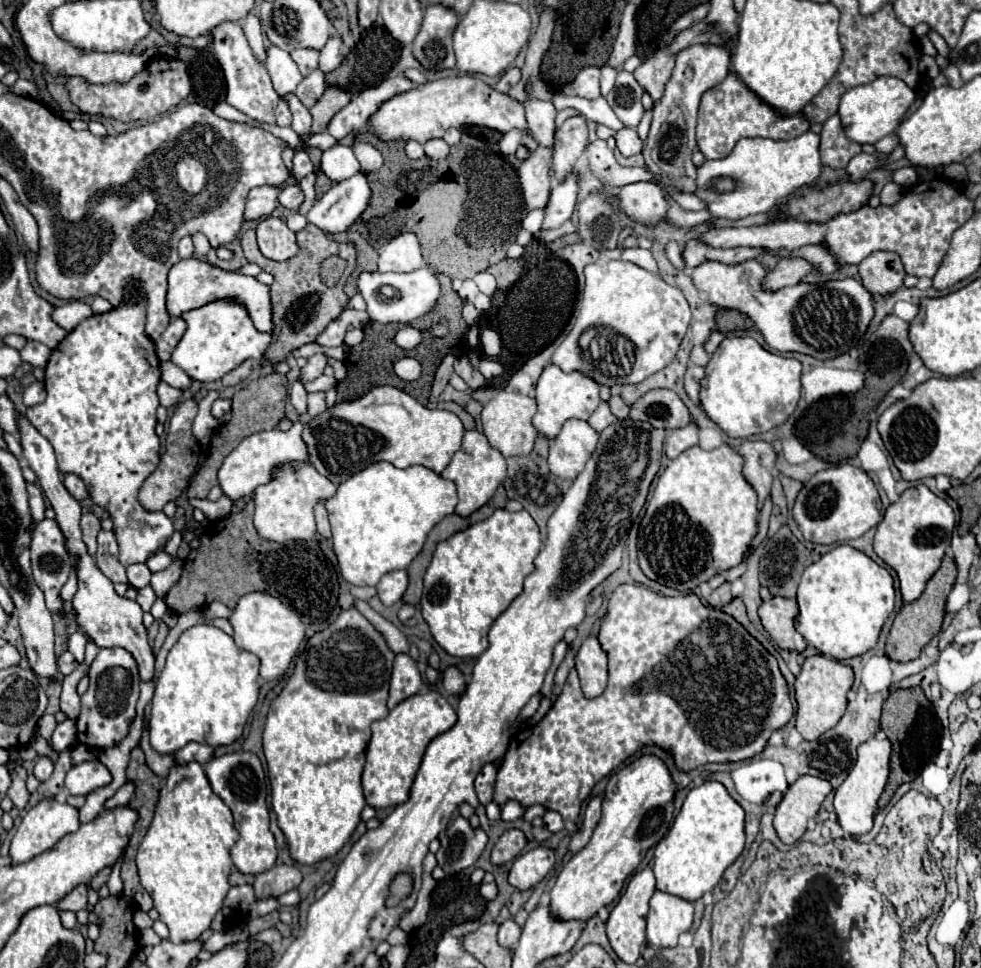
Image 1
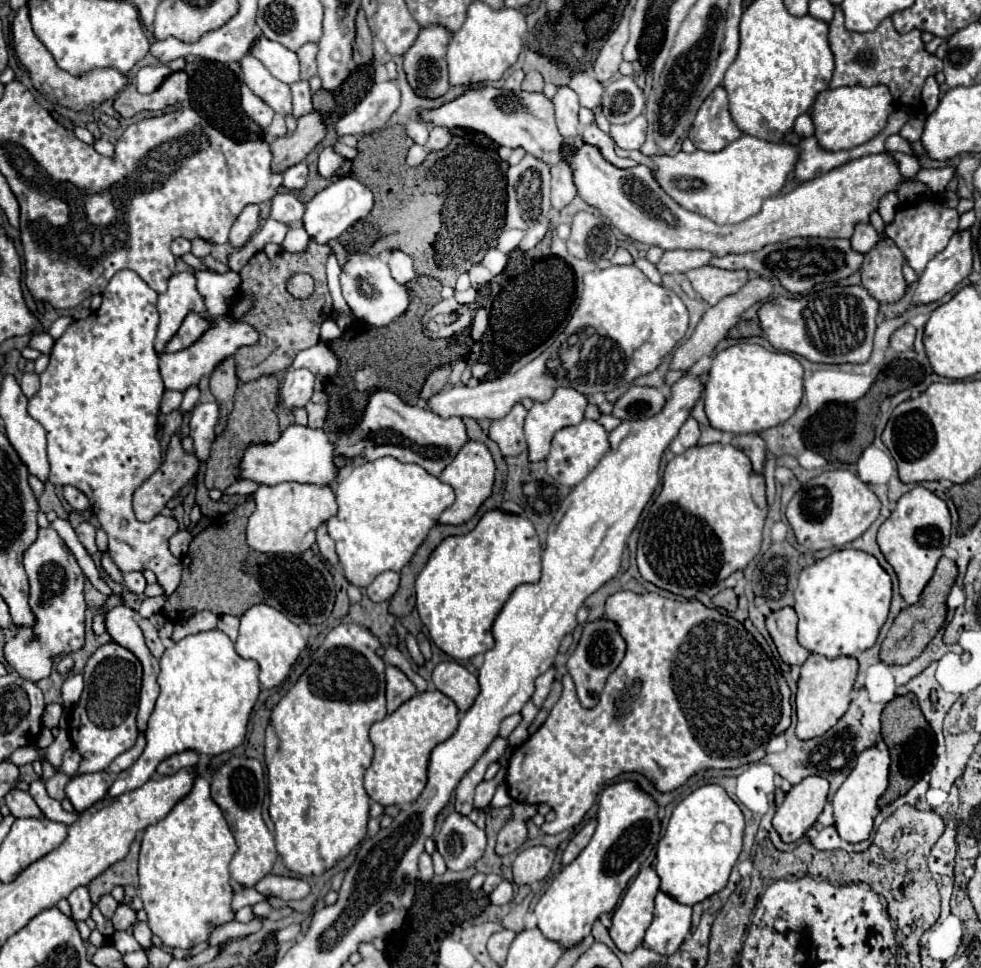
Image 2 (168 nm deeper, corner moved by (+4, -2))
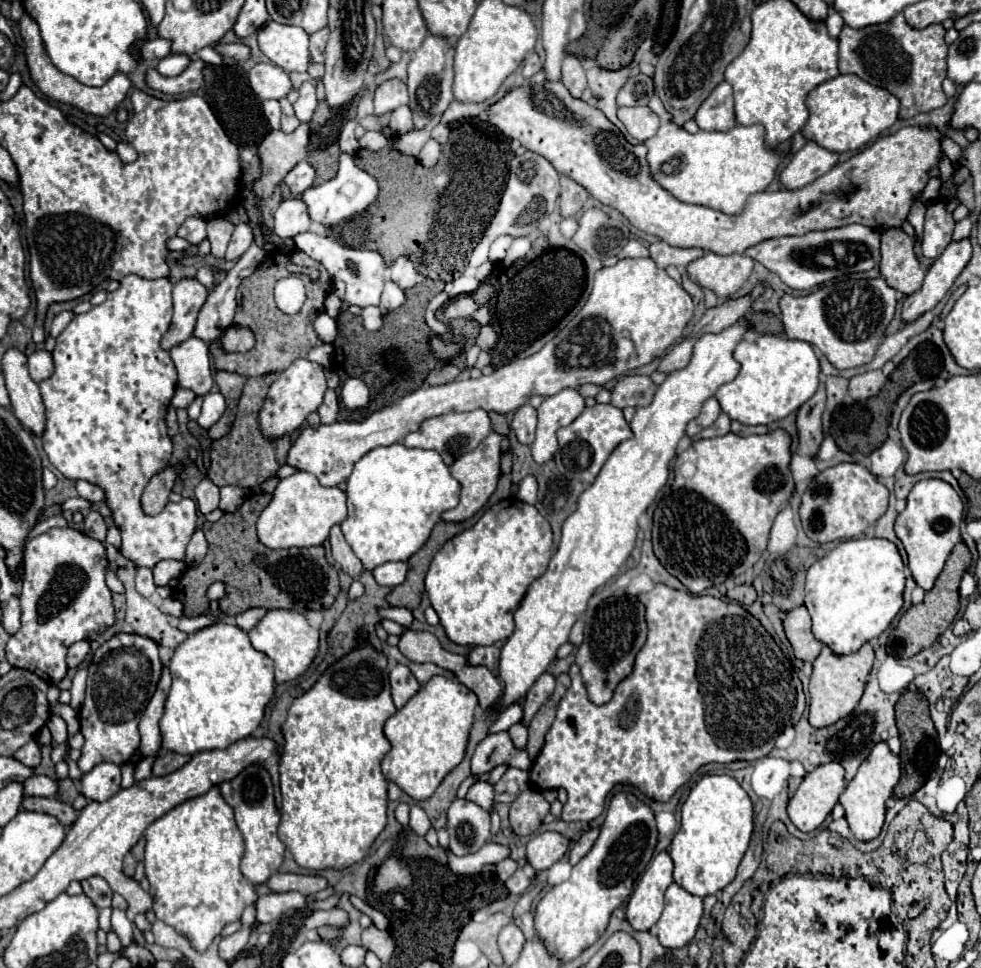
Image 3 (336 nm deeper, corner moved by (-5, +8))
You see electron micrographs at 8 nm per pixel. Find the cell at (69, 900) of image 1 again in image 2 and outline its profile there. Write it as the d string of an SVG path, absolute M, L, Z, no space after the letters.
M77 887L69 897L67 897L69 905L71 905L71 911L73 911L73 919L75 921L85 921L91 913L91 899L89 899L89 891L87 887Z

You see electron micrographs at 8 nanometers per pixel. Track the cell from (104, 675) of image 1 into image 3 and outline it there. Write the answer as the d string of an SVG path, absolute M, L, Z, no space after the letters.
M116 633L94 651L94 673L88 677L86 701L80 709L80 733L86 743L78 759L82 773L88 773L98 763L110 761L124 765L132 757L132 749L138 749L140 735L136 731L138 721L156 691L162 675L162 663L158 657L156 641L136 633Z

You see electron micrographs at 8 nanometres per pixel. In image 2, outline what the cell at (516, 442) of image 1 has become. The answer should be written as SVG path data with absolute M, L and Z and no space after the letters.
M515 403L515 407L503 417L493 419L489 425L489 439L493 439L501 453L507 455L519 455L527 449L525 435L523 435L523 421L525 421L527 409L521 403Z

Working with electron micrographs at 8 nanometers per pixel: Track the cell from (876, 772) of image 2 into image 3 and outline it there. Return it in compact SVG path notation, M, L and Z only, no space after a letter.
M878 743L860 765L856 777L846 785L846 791L840 795L840 805L845 811L843 818L858 841L872 841L880 835L886 815L886 801L892 797L898 779L900 779L900 759L888 749L886 743Z

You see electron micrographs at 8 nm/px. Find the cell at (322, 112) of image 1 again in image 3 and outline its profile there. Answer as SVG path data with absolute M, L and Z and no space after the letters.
M302 123L294 133L272 131L258 147L262 175L252 183L252 191L258 199L266 199L272 195L274 187L282 183L296 163L304 161L308 155L310 143L310 127Z

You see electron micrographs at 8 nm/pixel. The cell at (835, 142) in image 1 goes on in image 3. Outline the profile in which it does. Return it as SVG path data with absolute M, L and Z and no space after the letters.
M808 141L780 173L782 189L800 189L820 175L830 171L838 161L838 153L830 153L824 147L818 147L814 141Z

